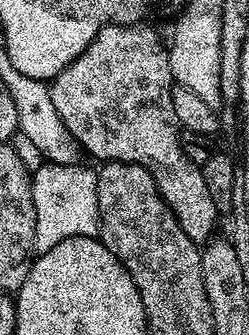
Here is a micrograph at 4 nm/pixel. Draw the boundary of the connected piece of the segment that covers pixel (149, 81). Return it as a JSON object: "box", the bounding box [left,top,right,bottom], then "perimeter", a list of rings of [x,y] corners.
{"box":[50,26,221,245],"perimeter":[[[147,26],[102,27],[91,44],[50,80],[53,109],[57,109],[61,121],[65,121],[67,131],[86,154],[88,151],[98,161],[136,163],[146,167],[165,205],[169,205],[181,229],[185,229],[185,237],[203,245],[216,234],[215,222],[221,219],[221,213],[213,205],[213,197],[209,197],[209,188],[205,185],[200,164],[189,161],[181,149],[181,128],[173,113],[169,47],[164,36],[162,39],[153,28]]]}

